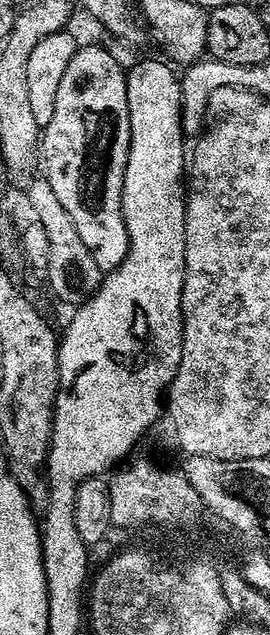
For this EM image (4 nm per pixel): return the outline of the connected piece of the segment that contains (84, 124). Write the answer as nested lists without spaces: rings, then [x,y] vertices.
[[[81,44],[70,59],[70,63],[66,63],[66,71],[62,74],[62,83],[58,83],[58,99],[54,99],[54,115],[50,119],[50,123],[43,126],[39,147],[39,152],[42,154],[43,176],[47,177],[50,187],[54,187],[54,196],[62,202],[62,207],[66,207],[66,212],[70,214],[70,219],[74,222],[78,236],[81,237],[82,243],[86,243],[86,251],[90,251],[94,263],[98,263],[101,271],[115,269],[128,253],[128,232],[126,231],[124,216],[120,210],[122,207],[122,175],[126,175],[126,155],[130,151],[130,115],[126,103],[127,82],[125,66],[122,67],[116,62],[116,57],[110,50],[103,49],[100,45]]]

